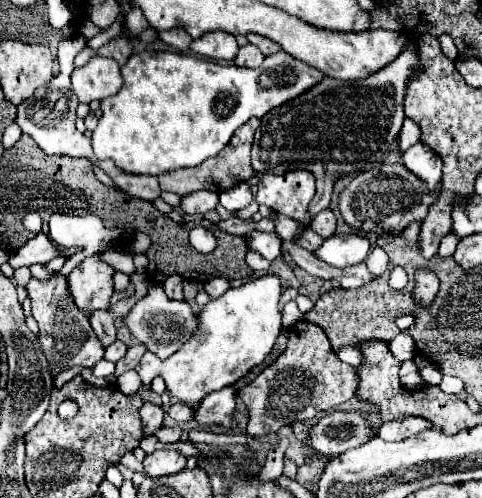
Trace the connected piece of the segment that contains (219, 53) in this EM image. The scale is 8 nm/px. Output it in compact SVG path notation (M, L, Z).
M216 30L216 32L208 32L196 40L192 40L190 50L214 60L226 60L230 62L236 52L238 52L238 42L232 34Z

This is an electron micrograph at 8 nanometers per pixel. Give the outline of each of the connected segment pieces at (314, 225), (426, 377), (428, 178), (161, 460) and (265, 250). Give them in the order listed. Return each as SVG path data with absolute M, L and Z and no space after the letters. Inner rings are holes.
M324 210L318 216L312 218L310 228L320 234L322 238L330 238L336 232L336 216L332 214L332 210Z
M430 364L430 366L424 366L424 368L420 368L418 372L420 372L420 376L422 376L422 380L424 380L426 384L440 384L442 370L440 370L438 366Z
M418 142L412 148L408 148L402 156L404 166L418 174L418 178L422 178L430 188L436 186L436 182L442 180L442 160L440 156L426 144Z
M156 450L144 458L144 468L152 478L170 476L186 468L186 456L178 450Z
M252 230L246 234L246 244L248 244L248 250L258 252L266 260L276 260L280 256L280 244L282 242L280 242L278 234Z

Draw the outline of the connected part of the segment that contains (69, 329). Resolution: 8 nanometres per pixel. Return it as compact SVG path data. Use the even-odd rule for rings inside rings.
M54 272L44 282L38 278L30 278L30 282L26 284L26 292L28 292L28 298L32 300L32 316L40 328L38 340L48 358L48 370L54 376L72 366L92 368L96 362L104 358L104 348L100 340L94 336L88 318L82 312L78 312L78 306L72 300L66 276Z

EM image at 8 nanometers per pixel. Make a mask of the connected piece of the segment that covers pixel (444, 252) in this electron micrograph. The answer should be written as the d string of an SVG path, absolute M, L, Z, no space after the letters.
M444 236L442 242L440 242L440 246L438 246L438 256L452 256L456 244L458 244L458 238L454 238L454 236Z

